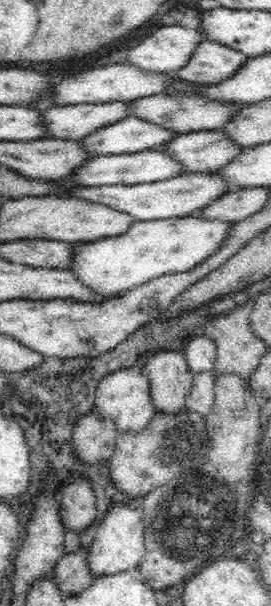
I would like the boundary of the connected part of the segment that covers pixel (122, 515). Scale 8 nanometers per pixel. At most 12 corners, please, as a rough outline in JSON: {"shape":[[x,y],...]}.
{"shape":[[111,507],[86,552],[95,579],[146,555],[140,509]]}

